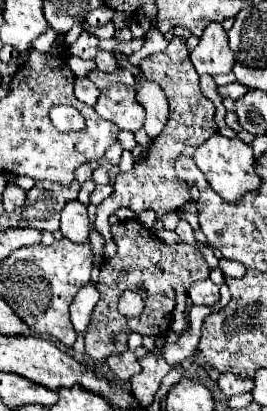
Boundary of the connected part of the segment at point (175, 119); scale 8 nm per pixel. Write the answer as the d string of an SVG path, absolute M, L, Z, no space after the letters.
M158 53L158 55L146 57L140 63L140 67L148 81L154 81L164 89L164 93L168 97L168 105L170 105L170 117L168 117L168 123L162 129L162 133L150 143L148 157L142 159L140 163L136 161L132 171L120 173L114 183L114 189L116 189L114 195L96 207L98 211L96 211L94 227L104 235L106 241L112 239L108 217L120 207L130 207L132 211L152 209L156 213L156 217L160 219L166 211L178 211L184 203L188 203L190 189L182 179L176 177L174 161L178 159L178 155L182 153L184 147L188 147L188 145L198 147L206 139L210 139L210 135L214 135L218 131L218 125L214 121L216 109L214 109L212 101L208 101L202 95L202 91L198 87L198 73L194 71L194 65L190 63L190 59L174 63L166 53Z

